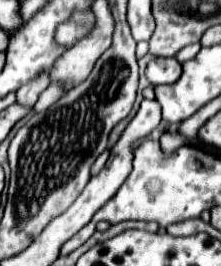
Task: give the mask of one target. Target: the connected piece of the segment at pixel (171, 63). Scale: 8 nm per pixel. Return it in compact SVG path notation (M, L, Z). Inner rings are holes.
M157 56L147 64L145 70L147 80L157 86L157 84L173 84L179 80L181 76L181 64L175 58L165 58L165 56Z

